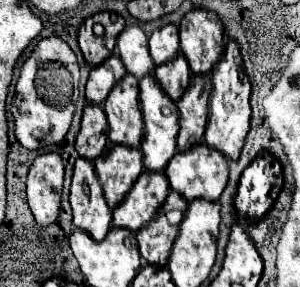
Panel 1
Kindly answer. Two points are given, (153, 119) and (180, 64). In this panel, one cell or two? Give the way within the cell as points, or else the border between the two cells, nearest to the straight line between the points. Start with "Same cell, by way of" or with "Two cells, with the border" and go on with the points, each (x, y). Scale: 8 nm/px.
Two cells, with the border (154, 72), (156, 79), (158, 80), (158, 83), (160, 83), (160, 85), (162, 86), (162, 89), (164, 89), (164, 91), (175, 102), (177, 102)

